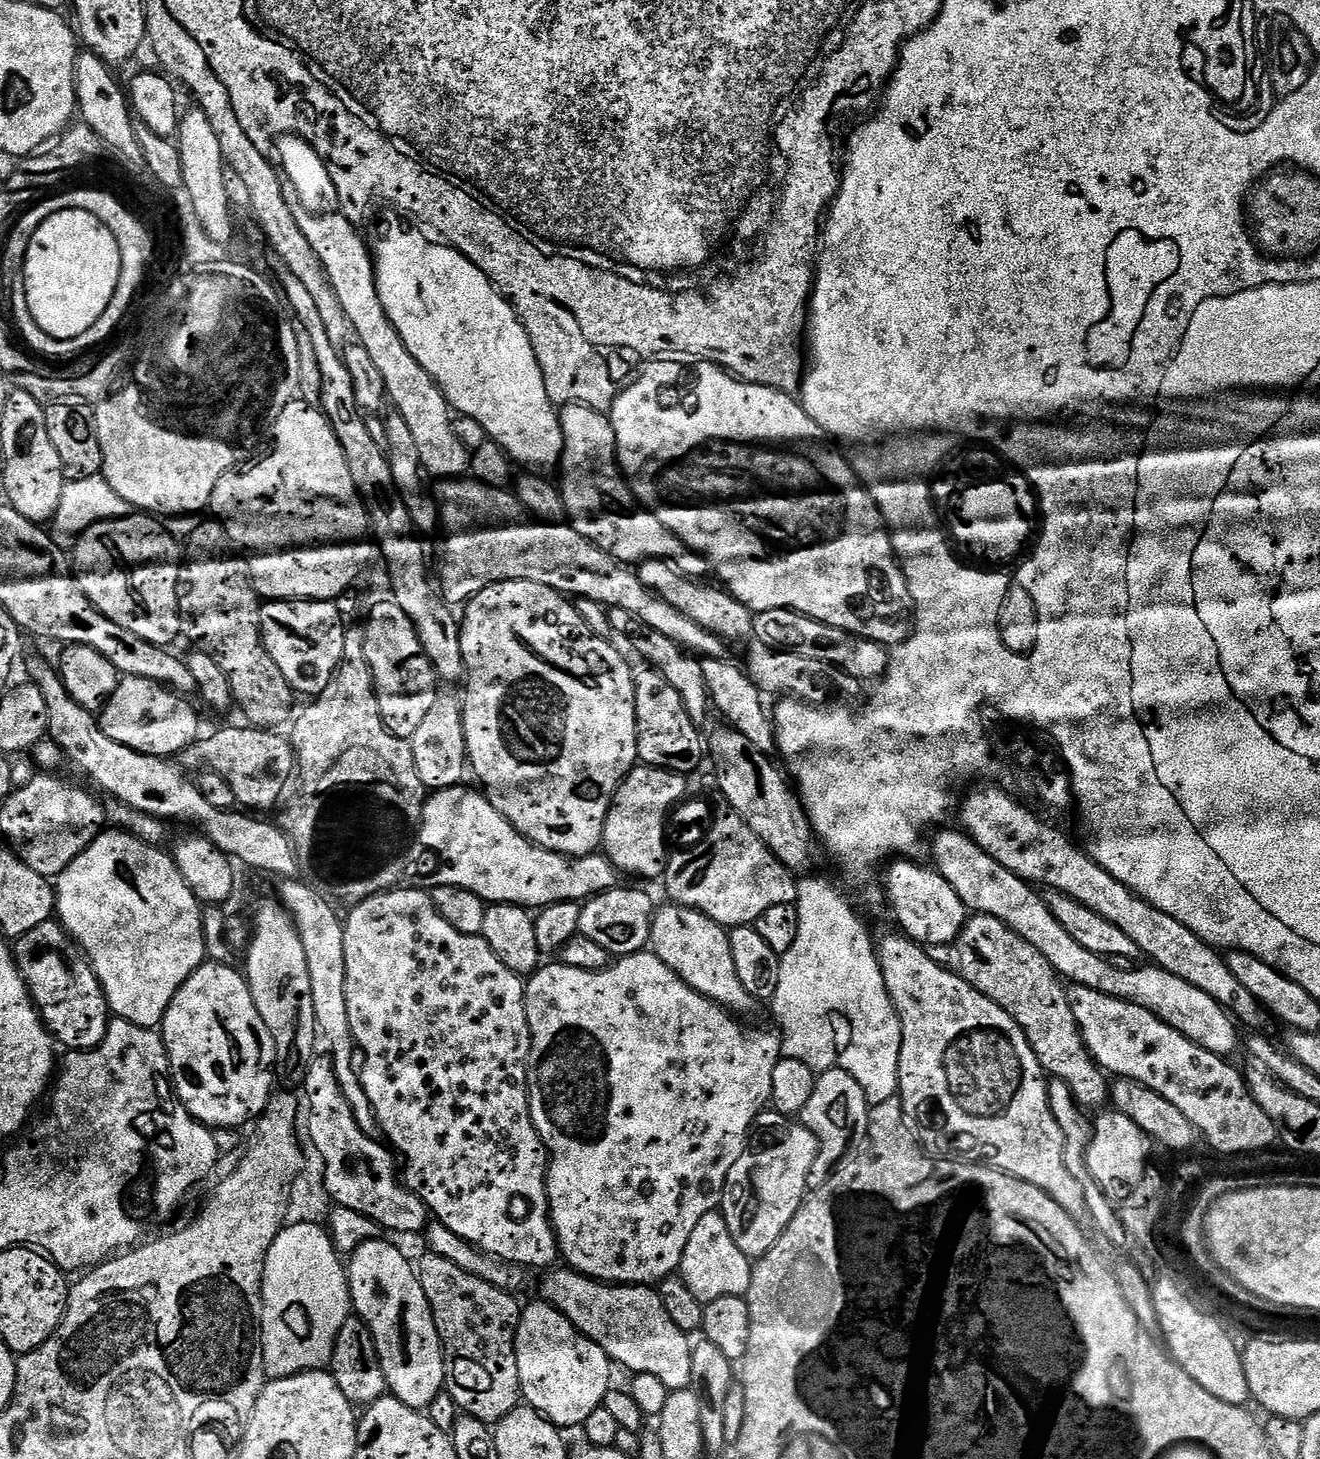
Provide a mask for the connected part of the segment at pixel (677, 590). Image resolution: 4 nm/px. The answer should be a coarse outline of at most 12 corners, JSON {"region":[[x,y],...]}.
{"region":[[645,560],[638,575],[707,632],[749,639],[755,615],[731,592]]}

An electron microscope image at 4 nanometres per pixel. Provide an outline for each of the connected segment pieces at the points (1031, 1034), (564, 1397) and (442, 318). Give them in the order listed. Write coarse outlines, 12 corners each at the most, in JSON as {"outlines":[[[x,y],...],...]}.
{"outlines":[[[969,915],[959,975],[1018,1022],[1081,1108],[1109,1077],[1026,938]],[[557,1308],[523,1309],[523,1403],[579,1429],[613,1361]],[[402,220],[378,298],[459,415],[536,474],[560,414],[512,305]]]}

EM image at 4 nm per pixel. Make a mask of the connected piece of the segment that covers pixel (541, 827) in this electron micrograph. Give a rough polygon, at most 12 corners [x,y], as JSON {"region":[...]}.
{"region":[[525,580],[462,608],[471,775],[530,843],[601,847],[634,668]]}

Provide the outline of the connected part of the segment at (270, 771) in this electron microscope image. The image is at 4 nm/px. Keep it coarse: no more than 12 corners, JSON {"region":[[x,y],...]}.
{"region":[[224,728],[179,753],[264,814],[297,771],[279,731]]}

